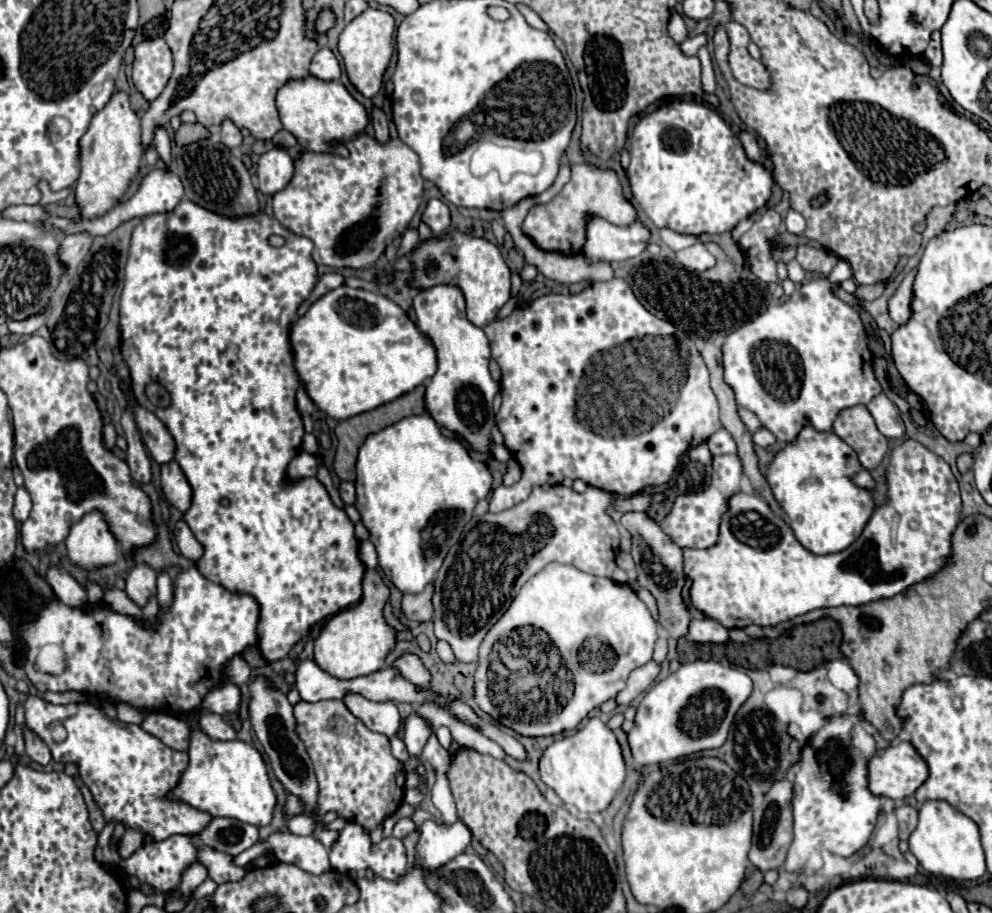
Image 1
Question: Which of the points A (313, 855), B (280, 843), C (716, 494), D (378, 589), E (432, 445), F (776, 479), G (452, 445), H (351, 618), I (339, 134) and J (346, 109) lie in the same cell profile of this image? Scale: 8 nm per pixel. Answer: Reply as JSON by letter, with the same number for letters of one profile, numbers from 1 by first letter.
{"A":1,"B":1,"C":2,"D":3,"E":4,"F":5,"G":4,"H":3,"I":6,"J":6}

